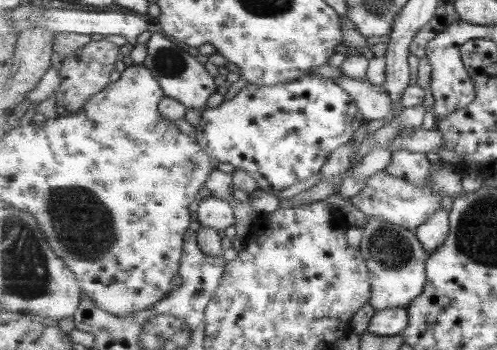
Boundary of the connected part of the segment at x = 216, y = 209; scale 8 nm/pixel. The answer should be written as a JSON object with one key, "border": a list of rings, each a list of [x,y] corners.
{"border":[[[214,196],[200,202],[196,218],[201,225],[216,230],[226,230],[236,224],[232,205]]]}

